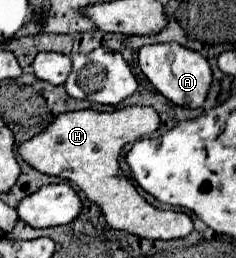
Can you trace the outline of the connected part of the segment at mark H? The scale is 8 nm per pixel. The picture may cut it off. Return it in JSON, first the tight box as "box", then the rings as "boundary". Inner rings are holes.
{"box":[18,106,192,240],"boundary":[[[126,106],[112,112],[76,110],[56,116],[38,136],[18,144],[18,154],[34,170],[68,180],[82,190],[90,202],[94,202],[110,228],[122,230],[148,240],[172,240],[184,238],[192,232],[192,220],[184,212],[164,212],[148,204],[138,190],[122,176],[118,166],[120,150],[126,142],[134,142],[140,136],[152,134],[160,124],[156,110],[148,106]]]}

